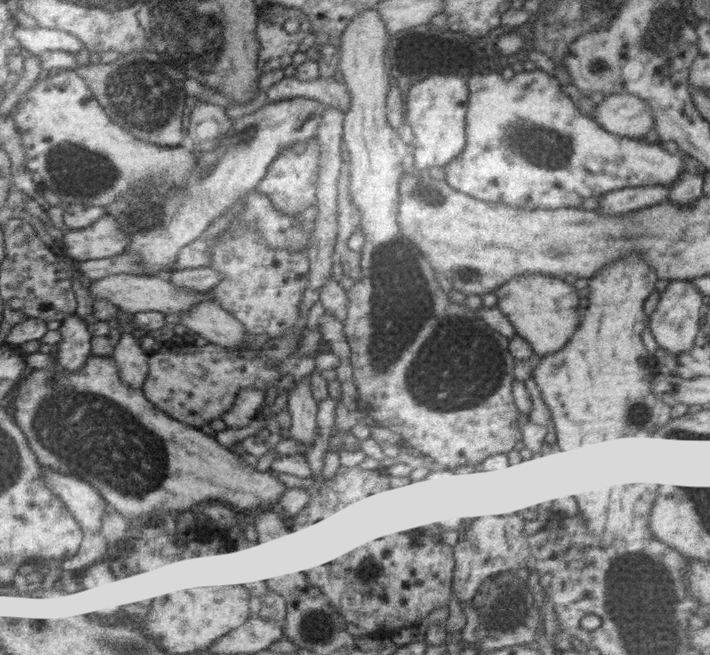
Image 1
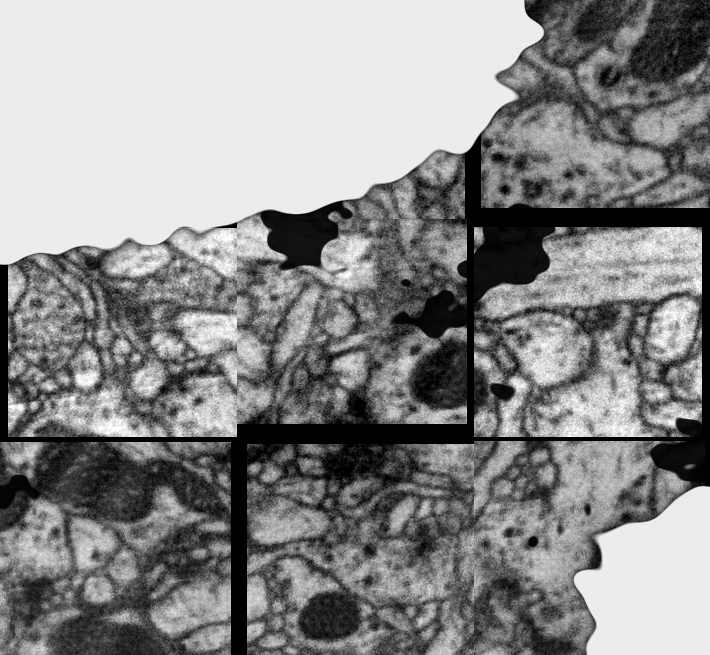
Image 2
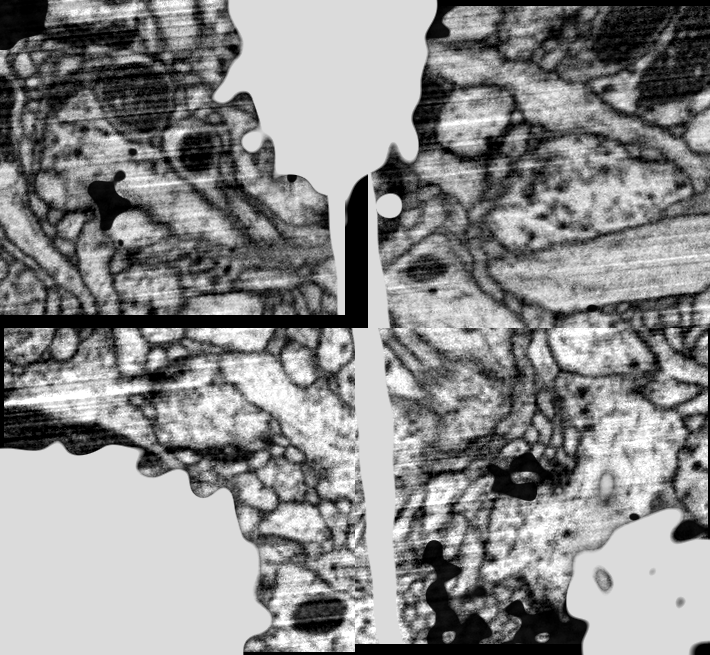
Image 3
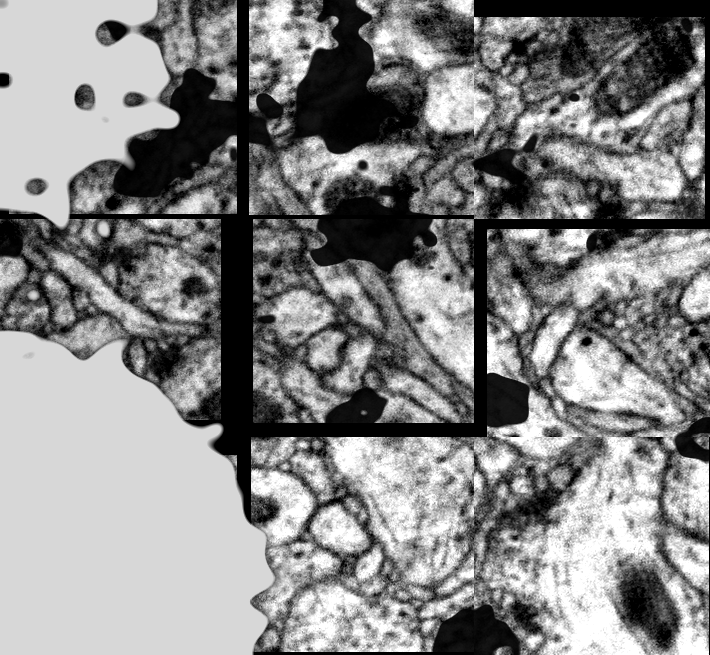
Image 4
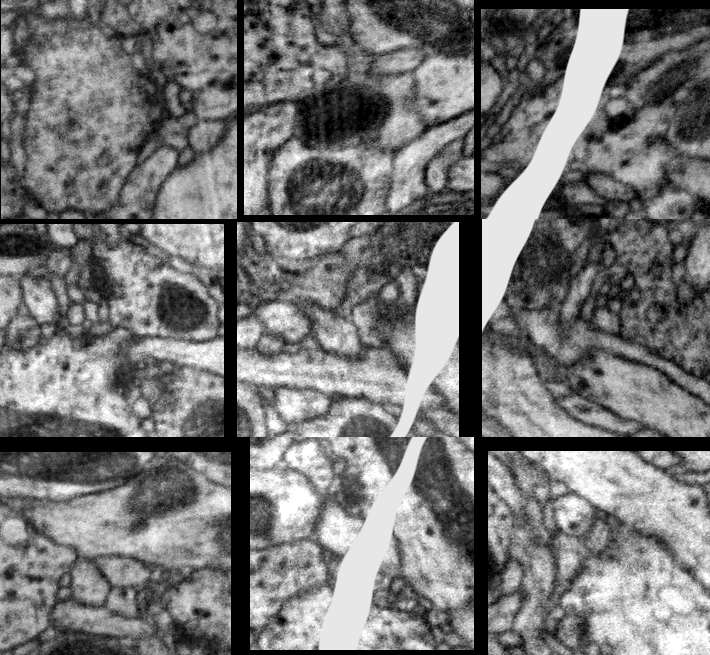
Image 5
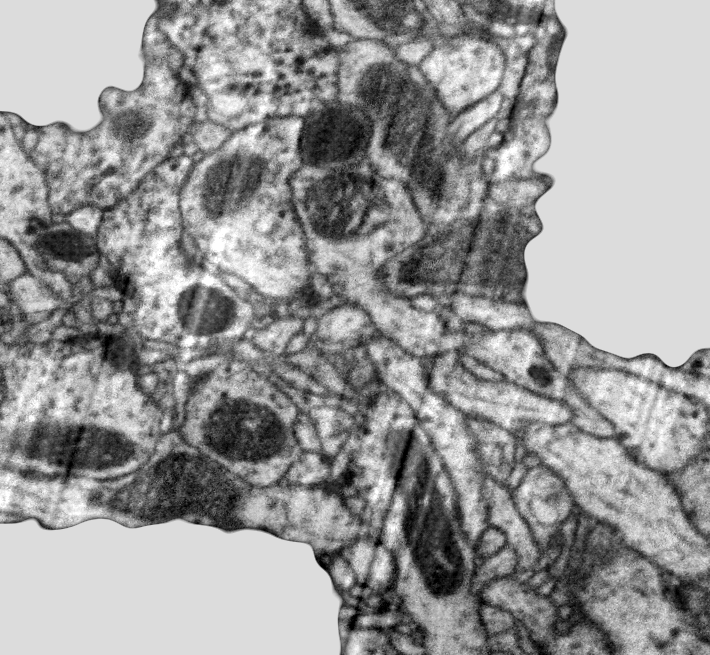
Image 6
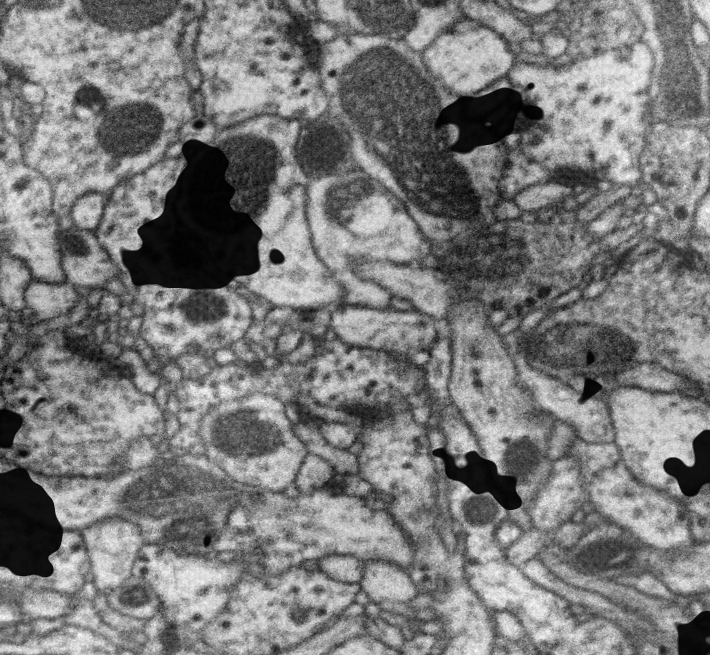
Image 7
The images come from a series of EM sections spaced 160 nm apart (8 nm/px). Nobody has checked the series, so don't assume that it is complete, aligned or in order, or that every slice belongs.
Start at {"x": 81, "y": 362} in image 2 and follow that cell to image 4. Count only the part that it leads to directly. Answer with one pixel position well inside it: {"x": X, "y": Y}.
{"x": 58, "y": 291}

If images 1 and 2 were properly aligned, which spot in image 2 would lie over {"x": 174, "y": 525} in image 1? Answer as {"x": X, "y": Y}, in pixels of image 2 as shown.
{"x": 171, "y": 547}

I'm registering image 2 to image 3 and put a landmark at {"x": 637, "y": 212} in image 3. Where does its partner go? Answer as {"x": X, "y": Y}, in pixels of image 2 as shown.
{"x": 606, "y": 200}

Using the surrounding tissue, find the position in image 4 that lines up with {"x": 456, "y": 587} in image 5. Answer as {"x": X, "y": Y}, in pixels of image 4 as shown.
{"x": 438, "y": 581}

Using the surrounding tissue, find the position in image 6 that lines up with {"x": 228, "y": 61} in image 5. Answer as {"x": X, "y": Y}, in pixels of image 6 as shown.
{"x": 249, "y": 69}

